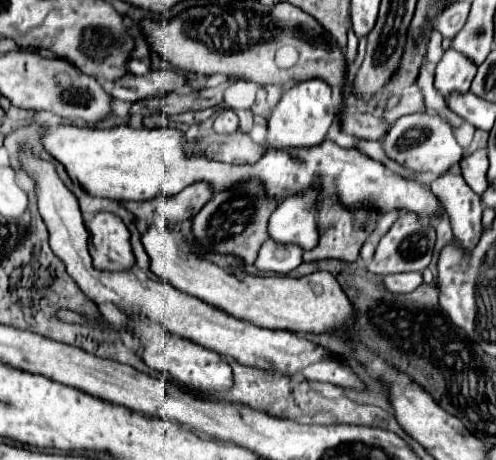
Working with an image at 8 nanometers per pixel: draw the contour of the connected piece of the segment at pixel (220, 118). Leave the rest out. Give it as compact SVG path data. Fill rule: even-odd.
M222 109L214 119L216 133L234 133L238 131L238 115L232 109Z

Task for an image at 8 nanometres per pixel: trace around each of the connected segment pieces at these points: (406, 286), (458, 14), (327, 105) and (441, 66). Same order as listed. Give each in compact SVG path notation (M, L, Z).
M422 271L386 275L384 283L386 283L386 289L390 289L390 291L398 291L398 293L410 293L410 291L414 291L418 285L422 285Z
M458 1L452 3L450 7L446 7L446 11L442 11L442 15L438 15L434 19L434 27L442 33L442 37L454 39L454 35L464 27L466 17L470 11L470 1Z
M322 79L300 81L282 93L280 101L266 119L268 125L266 143L276 149L314 147L324 141L334 117L336 117L336 107L332 101L332 87Z
M450 47L436 67L434 87L442 97L448 97L450 93L466 93L474 79L474 71L476 65Z

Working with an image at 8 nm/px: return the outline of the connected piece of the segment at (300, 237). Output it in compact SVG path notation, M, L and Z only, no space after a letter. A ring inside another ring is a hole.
M312 183L306 191L286 197L270 217L270 237L280 243L298 243L304 249L312 249L318 243L318 193L318 183Z

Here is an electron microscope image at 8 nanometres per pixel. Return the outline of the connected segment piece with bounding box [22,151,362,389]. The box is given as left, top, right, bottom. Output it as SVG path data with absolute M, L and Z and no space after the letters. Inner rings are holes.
M28 151L22 153L22 165L34 179L38 211L40 211L44 223L48 225L50 247L52 247L54 255L66 265L66 273L76 281L76 285L82 289L82 293L88 299L92 299L94 303L100 305L100 303L112 301L126 315L138 311L140 315L160 321L170 333L182 335L202 347L208 347L210 351L216 351L222 357L230 355L242 365L250 365L250 367L258 367L258 369L278 369L286 375L302 375L308 381L324 381L324 383L332 383L338 387L362 389L360 379L346 365L328 357L328 353L322 347L310 343L304 337L298 337L296 333L282 331L282 329L264 329L264 327L252 325L244 319L236 319L236 317L228 315L226 311L222 311L210 303L204 303L198 297L176 291L168 283L138 279L136 277L138 273L134 273L132 269L120 271L120 273L96 271L92 265L92 257L88 253L88 231L82 223L78 201L58 179L54 165L32 157Z

